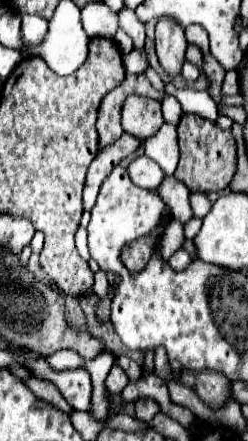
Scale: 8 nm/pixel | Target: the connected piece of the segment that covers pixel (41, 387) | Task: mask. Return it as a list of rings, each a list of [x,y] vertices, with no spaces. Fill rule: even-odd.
[[[30,377],[30,379],[24,379],[24,383],[32,389],[32,393],[36,393],[36,397],[56,405],[58,409],[62,409],[66,413],[74,413],[74,409],[68,405],[68,401],[64,401],[64,397],[60,397],[60,391],[56,391],[54,385],[48,385],[48,381],[40,381],[40,377]]]

